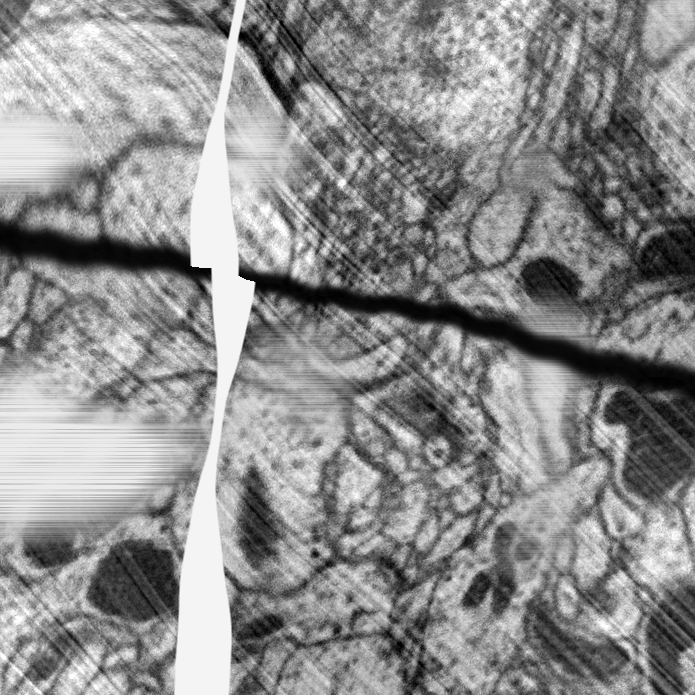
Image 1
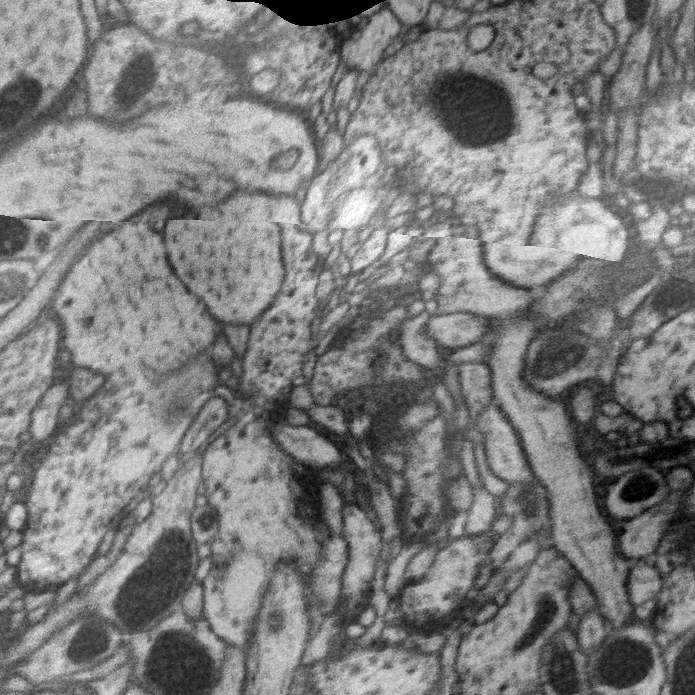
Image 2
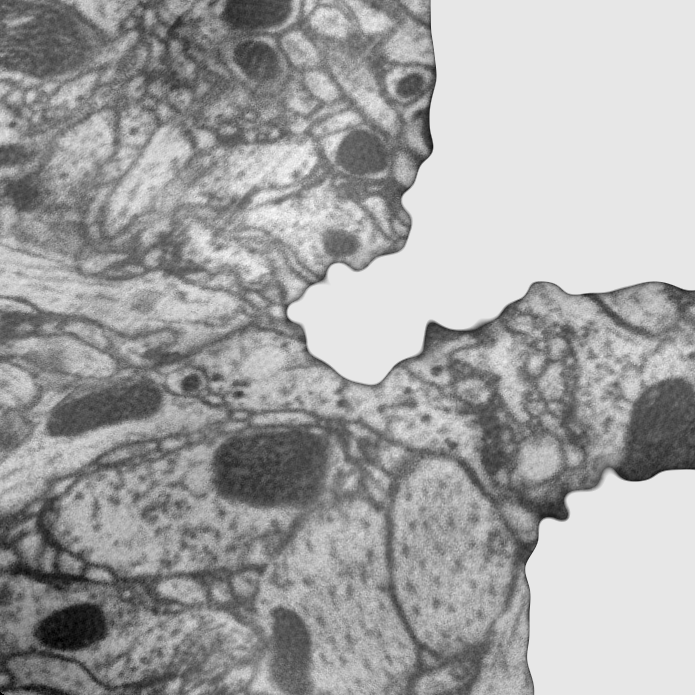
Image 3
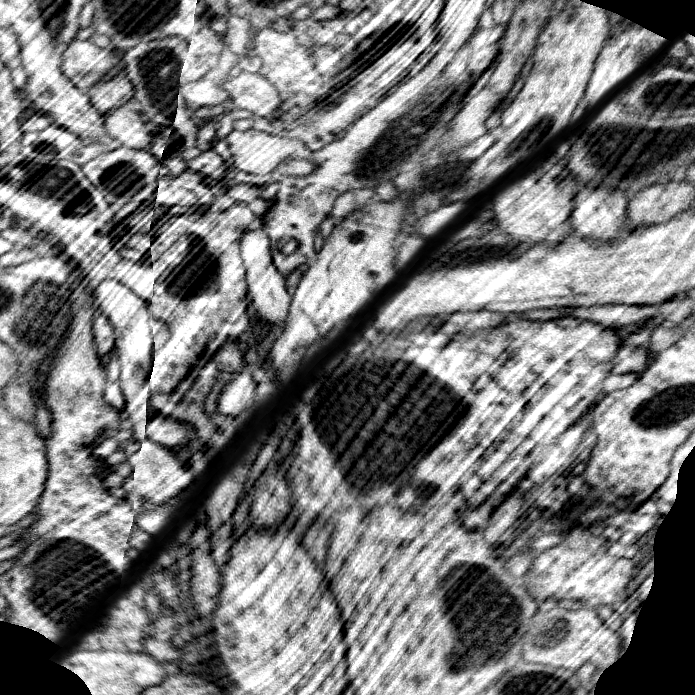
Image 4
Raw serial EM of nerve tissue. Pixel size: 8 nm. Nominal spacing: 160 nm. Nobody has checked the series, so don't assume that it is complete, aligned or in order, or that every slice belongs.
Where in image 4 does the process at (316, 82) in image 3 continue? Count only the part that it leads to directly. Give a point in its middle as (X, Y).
(128, 130)

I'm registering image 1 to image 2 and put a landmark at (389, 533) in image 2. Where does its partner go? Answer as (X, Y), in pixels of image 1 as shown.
(377, 460)

